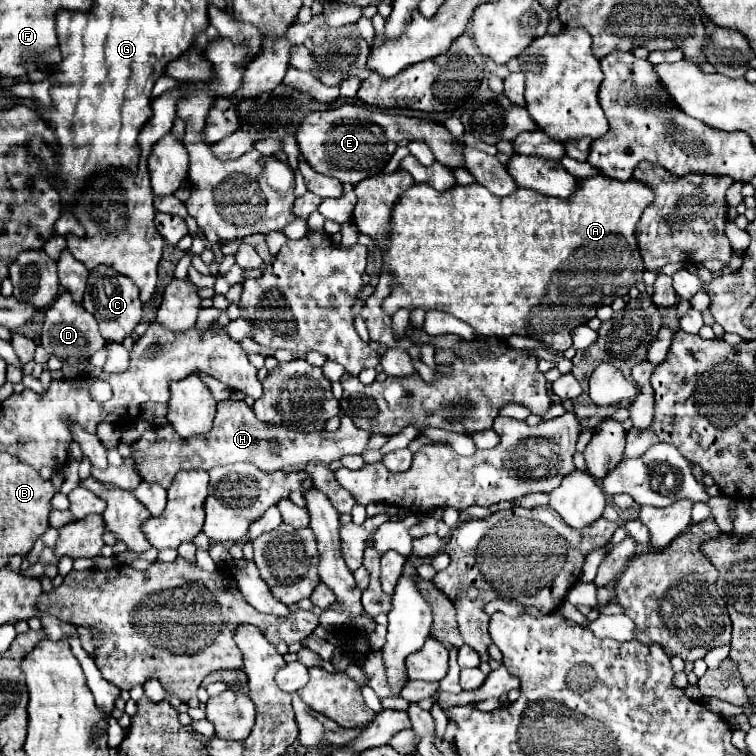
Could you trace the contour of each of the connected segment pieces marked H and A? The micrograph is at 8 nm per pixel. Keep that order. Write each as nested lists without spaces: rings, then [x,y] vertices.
[[[223,400],[217,404],[217,416],[211,432],[207,436],[179,438],[169,424],[151,426],[143,432],[139,440],[131,444],[131,458],[135,460],[137,472],[147,482],[159,482],[163,488],[169,488],[173,476],[181,470],[201,468],[211,470],[213,466],[225,466],[235,462],[247,462],[259,466],[263,472],[275,472],[285,466],[299,466],[305,462],[333,462],[341,460],[347,454],[363,454],[367,450],[371,434],[359,430],[349,416],[341,418],[341,428],[337,432],[295,432],[285,426],[271,426],[255,418],[253,410],[245,402]]]
[[[591,176],[591,178],[579,178],[577,180],[577,190],[569,198],[555,198],[555,196],[545,196],[529,188],[517,188],[515,194],[509,196],[495,196],[491,194],[485,186],[481,184],[469,184],[469,186],[453,186],[447,190],[447,194],[439,194],[431,186],[415,184],[403,198],[395,204],[391,212],[391,244],[383,252],[383,262],[389,266],[389,270],[397,276],[395,288],[391,294],[383,300],[383,310],[387,314],[393,314],[399,308],[425,308],[425,310],[445,310],[447,314],[467,322],[473,326],[473,330],[481,336],[531,336],[535,340],[549,342],[557,352],[563,352],[571,346],[571,330],[577,328],[579,324],[585,324],[589,318],[593,318],[593,308],[611,304],[615,296],[625,296],[631,286],[641,282],[641,274],[645,272],[643,258],[639,252],[639,242],[635,234],[635,226],[643,214],[643,210],[653,202],[653,192],[645,182],[639,182],[635,178],[627,182],[619,182],[607,176]]]

